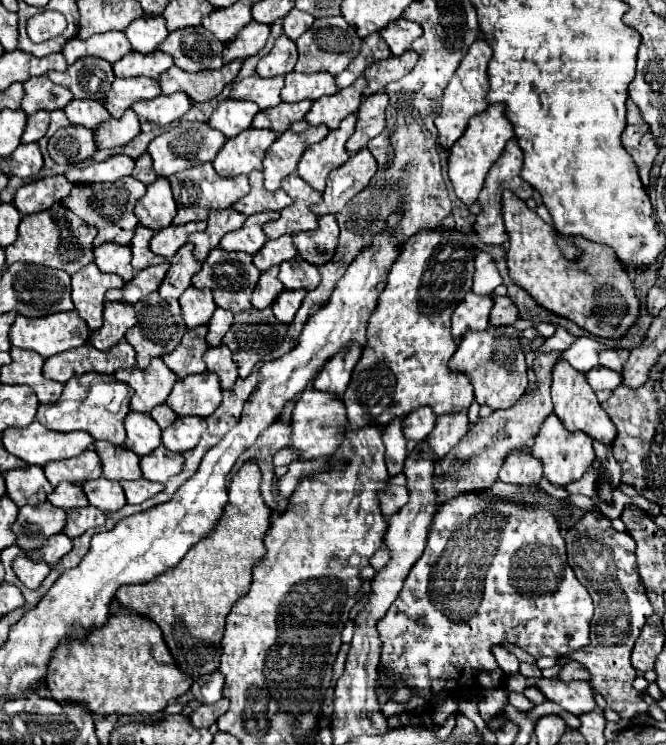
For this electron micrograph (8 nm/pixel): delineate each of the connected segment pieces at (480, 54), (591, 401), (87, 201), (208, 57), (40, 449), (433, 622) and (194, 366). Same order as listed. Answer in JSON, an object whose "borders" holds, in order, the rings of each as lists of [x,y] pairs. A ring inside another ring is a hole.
{"borders":[[[[479,38],[471,44],[471,50],[463,58],[461,66],[457,68],[455,76],[451,78],[449,86],[445,88],[443,94],[443,104],[441,104],[441,114],[435,118],[435,126],[439,130],[439,144],[443,148],[449,148],[455,144],[455,140],[461,138],[461,134],[467,128],[467,122],[471,116],[483,112],[489,102],[487,102],[487,92],[489,92],[489,76],[487,76],[487,64],[493,56],[491,46],[485,42],[485,38]]],[[[559,358],[553,366],[553,384],[551,384],[551,396],[553,396],[553,404],[555,404],[555,414],[563,420],[567,430],[583,430],[587,432],[591,438],[607,442],[607,446],[611,446],[613,438],[615,438],[615,424],[611,422],[609,414],[601,408],[595,392],[591,390],[591,386],[587,384],[587,378],[583,372],[575,370],[567,360]]],[[[127,176],[123,180],[117,180],[117,182],[73,186],[69,196],[65,196],[61,200],[61,204],[67,206],[71,212],[75,212],[83,222],[93,224],[97,228],[97,238],[95,238],[93,246],[101,246],[105,242],[129,246],[133,236],[135,236],[135,228],[139,224],[139,220],[133,214],[133,206],[145,194],[145,190],[147,190],[145,184],[141,184],[133,176]]],[[[203,26],[175,30],[163,40],[163,46],[159,46],[159,50],[171,54],[175,66],[185,72],[201,72],[223,66],[223,48],[225,44]]],[[[33,422],[27,428],[7,428],[1,440],[7,452],[39,466],[51,460],[79,456],[93,442],[87,432],[55,432],[47,430],[39,422]]],[[[465,492],[461,496],[457,496],[455,500],[449,500],[445,504],[439,506],[437,514],[435,514],[435,522],[431,526],[431,534],[427,538],[427,546],[421,554],[421,558],[413,564],[411,572],[407,574],[405,582],[403,582],[403,590],[399,592],[397,600],[391,604],[391,608],[387,610],[385,618],[381,618],[377,622],[377,630],[381,634],[381,668],[387,668],[393,676],[401,674],[407,686],[413,686],[419,694],[419,690],[431,690],[433,700],[445,698],[449,696],[449,690],[469,690],[475,684],[475,674],[477,672],[491,672],[495,686],[501,686],[505,680],[505,674],[501,672],[501,668],[497,666],[493,654],[491,654],[491,646],[499,644],[505,640],[505,636],[515,630],[515,644],[521,648],[527,646],[543,646],[545,648],[545,656],[553,656],[553,658],[561,658],[567,656],[573,650],[579,650],[583,646],[589,644],[589,622],[591,622],[591,614],[593,614],[593,602],[591,596],[587,592],[587,588],[583,588],[583,584],[575,578],[575,572],[571,570],[569,562],[567,562],[567,552],[565,552],[565,540],[561,536],[561,528],[557,518],[553,516],[553,512],[541,504],[523,504],[523,502],[515,502],[515,500],[505,500],[505,498],[497,498],[497,496],[489,496],[485,498],[483,492]]],[[[199,326],[195,330],[189,330],[179,346],[163,356],[163,362],[177,374],[177,378],[185,378],[189,374],[199,374],[205,372],[205,362],[203,362],[203,354],[209,348],[205,342],[207,334],[207,326]]]]}

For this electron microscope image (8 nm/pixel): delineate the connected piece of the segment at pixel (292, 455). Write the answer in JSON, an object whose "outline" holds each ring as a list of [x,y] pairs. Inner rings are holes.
{"outline":[[[287,447],[274,455],[273,465],[275,467],[289,465],[291,462],[297,461],[299,459],[299,452],[295,448]]]}

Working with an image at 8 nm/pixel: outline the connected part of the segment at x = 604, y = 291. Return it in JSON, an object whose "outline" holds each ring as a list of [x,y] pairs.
{"outline":[[[503,190],[503,222],[509,236],[507,266],[515,284],[523,286],[541,306],[565,316],[601,338],[619,338],[639,316],[639,300],[625,266],[615,256],[613,248],[575,236],[573,242],[579,258],[567,260],[557,246],[559,232],[543,222],[527,204],[511,190]]]}

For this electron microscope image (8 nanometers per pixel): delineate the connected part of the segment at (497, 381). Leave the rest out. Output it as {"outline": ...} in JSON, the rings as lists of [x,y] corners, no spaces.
{"outline":[[[489,326],[481,332],[467,332],[449,360],[451,370],[467,372],[473,382],[475,400],[493,410],[511,408],[527,390],[527,362],[521,350],[521,330],[515,326]]]}

